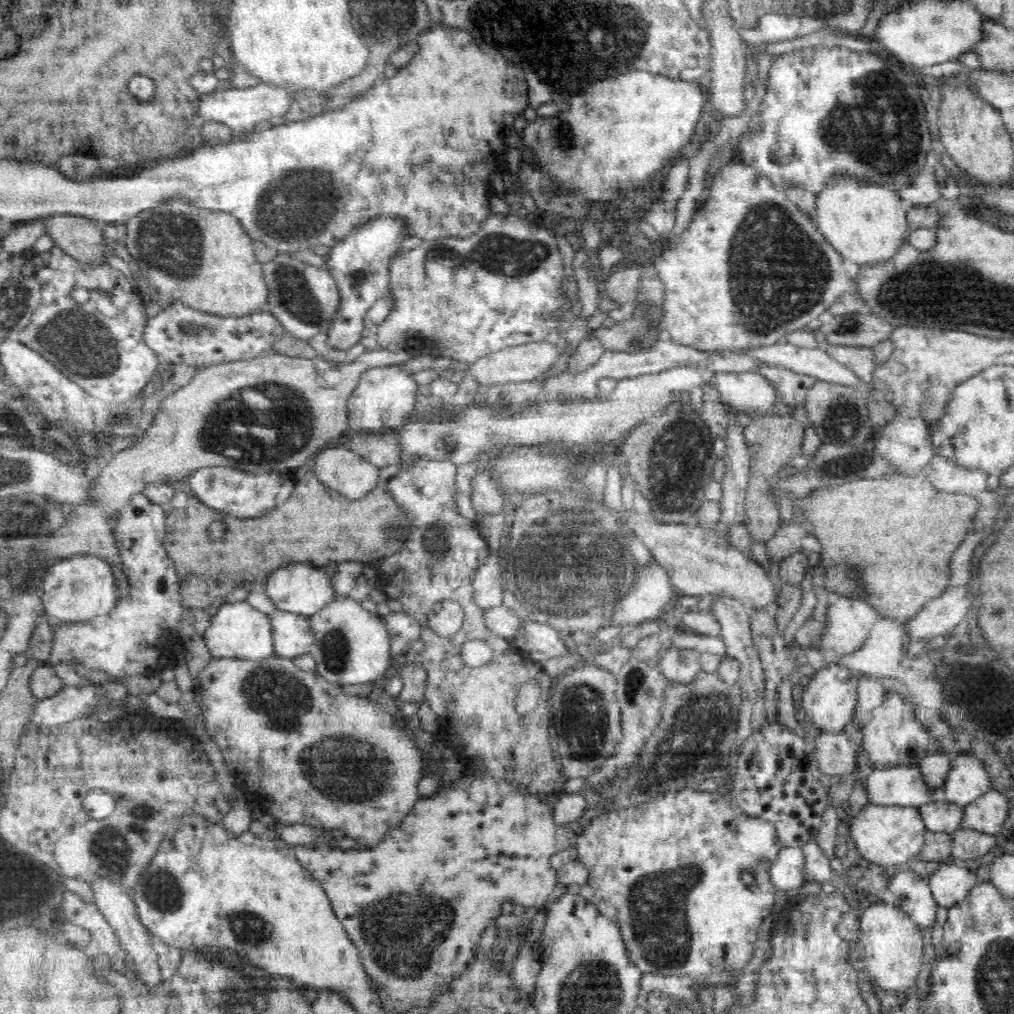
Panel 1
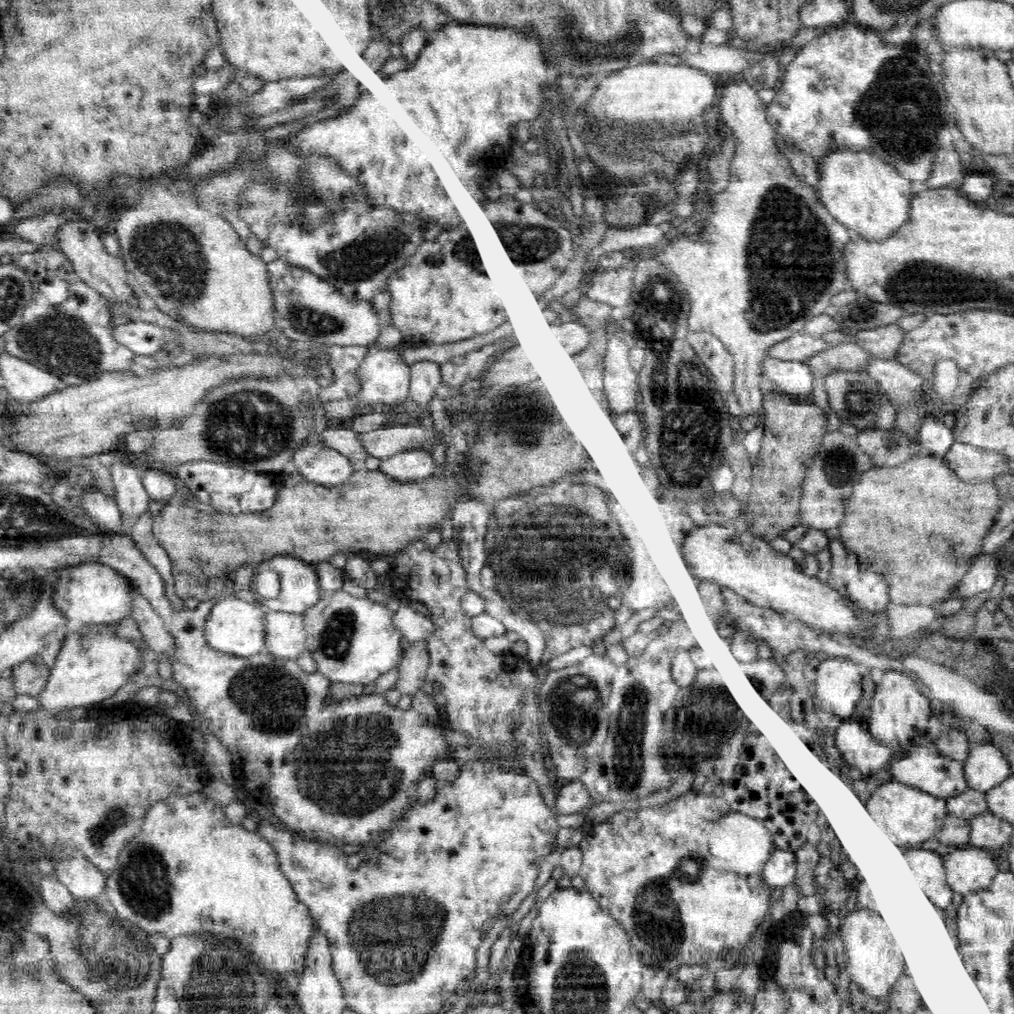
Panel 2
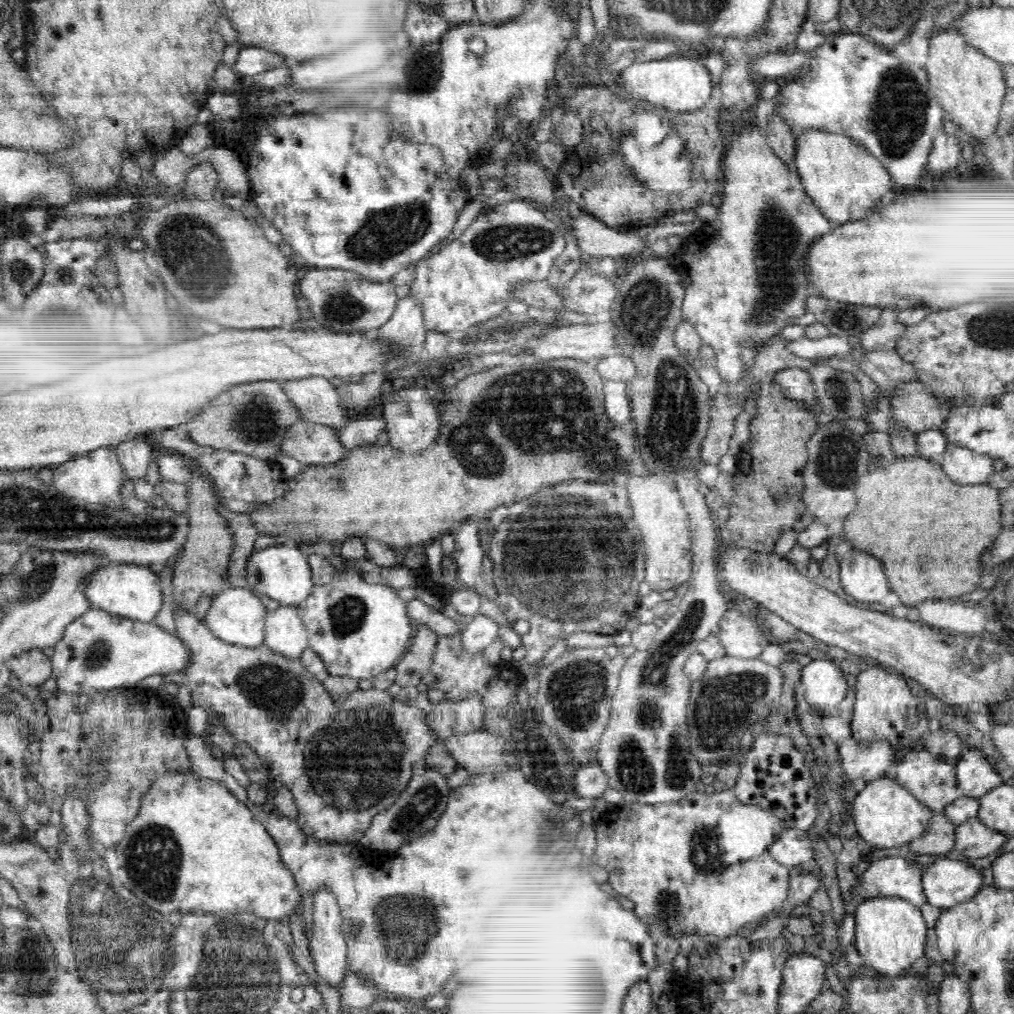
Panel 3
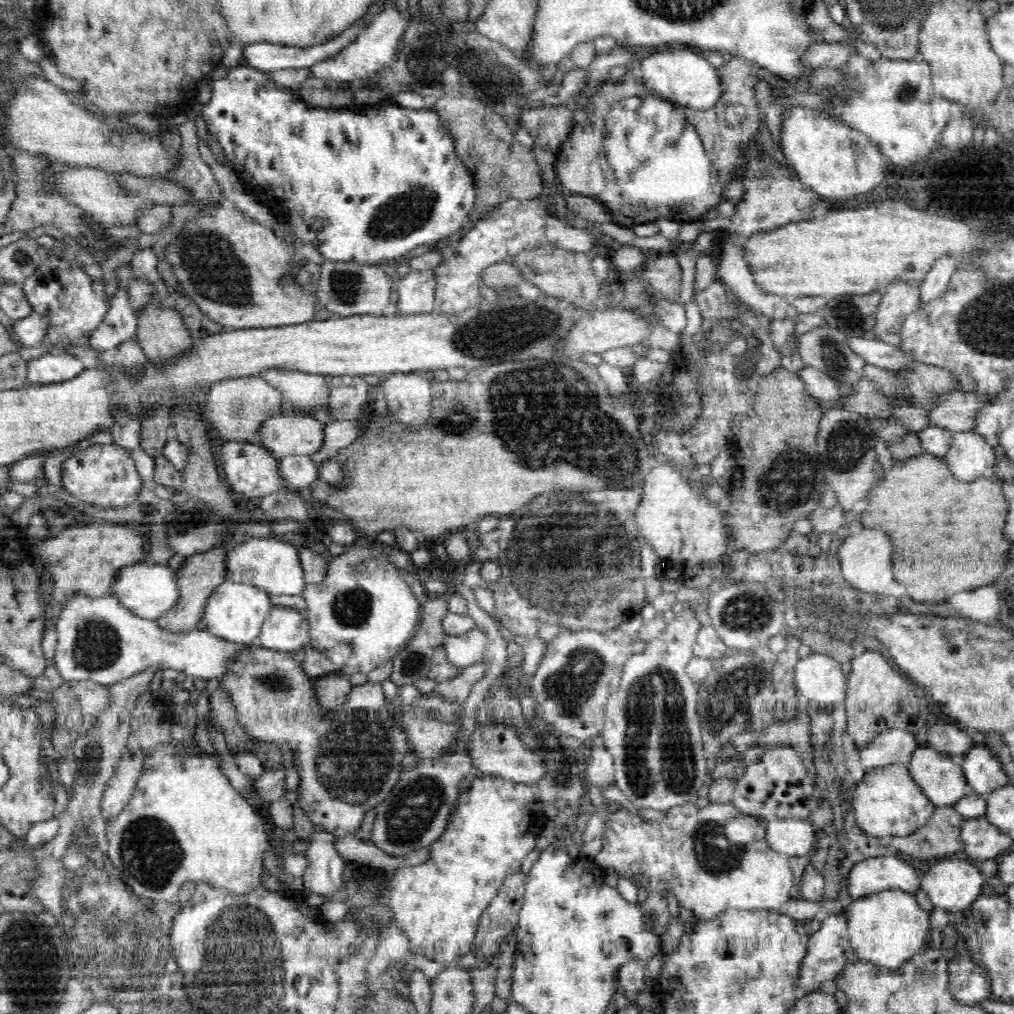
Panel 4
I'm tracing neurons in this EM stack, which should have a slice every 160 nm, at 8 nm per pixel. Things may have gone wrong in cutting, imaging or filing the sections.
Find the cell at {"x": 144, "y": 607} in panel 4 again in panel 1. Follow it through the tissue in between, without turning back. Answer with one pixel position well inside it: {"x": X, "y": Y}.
{"x": 77, "y": 589}

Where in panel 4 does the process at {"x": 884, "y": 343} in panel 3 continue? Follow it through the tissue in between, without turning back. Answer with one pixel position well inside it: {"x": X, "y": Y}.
{"x": 901, "y": 297}

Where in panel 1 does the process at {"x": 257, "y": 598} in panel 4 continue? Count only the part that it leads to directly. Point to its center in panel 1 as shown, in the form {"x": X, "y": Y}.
{"x": 239, "y": 631}

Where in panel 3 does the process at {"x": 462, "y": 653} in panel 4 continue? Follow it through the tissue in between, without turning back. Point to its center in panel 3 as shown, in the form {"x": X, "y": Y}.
{"x": 476, "y": 637}

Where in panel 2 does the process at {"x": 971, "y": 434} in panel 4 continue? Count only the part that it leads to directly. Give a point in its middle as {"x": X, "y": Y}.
{"x": 970, "y": 464}

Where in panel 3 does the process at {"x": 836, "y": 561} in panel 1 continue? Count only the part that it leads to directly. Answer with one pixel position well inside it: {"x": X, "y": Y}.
{"x": 929, "y": 534}

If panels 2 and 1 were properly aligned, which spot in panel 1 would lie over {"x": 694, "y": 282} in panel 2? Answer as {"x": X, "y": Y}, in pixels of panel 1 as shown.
{"x": 682, "y": 289}

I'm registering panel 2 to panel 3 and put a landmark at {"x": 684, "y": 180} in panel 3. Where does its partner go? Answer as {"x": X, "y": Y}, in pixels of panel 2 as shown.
{"x": 690, "y": 176}

